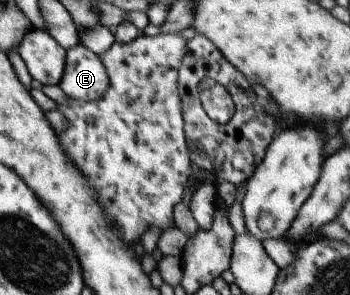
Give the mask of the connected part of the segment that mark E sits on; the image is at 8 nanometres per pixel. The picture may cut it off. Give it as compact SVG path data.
M78 44L66 51L64 73L58 85L73 100L98 101L109 88L108 74L100 57Z

